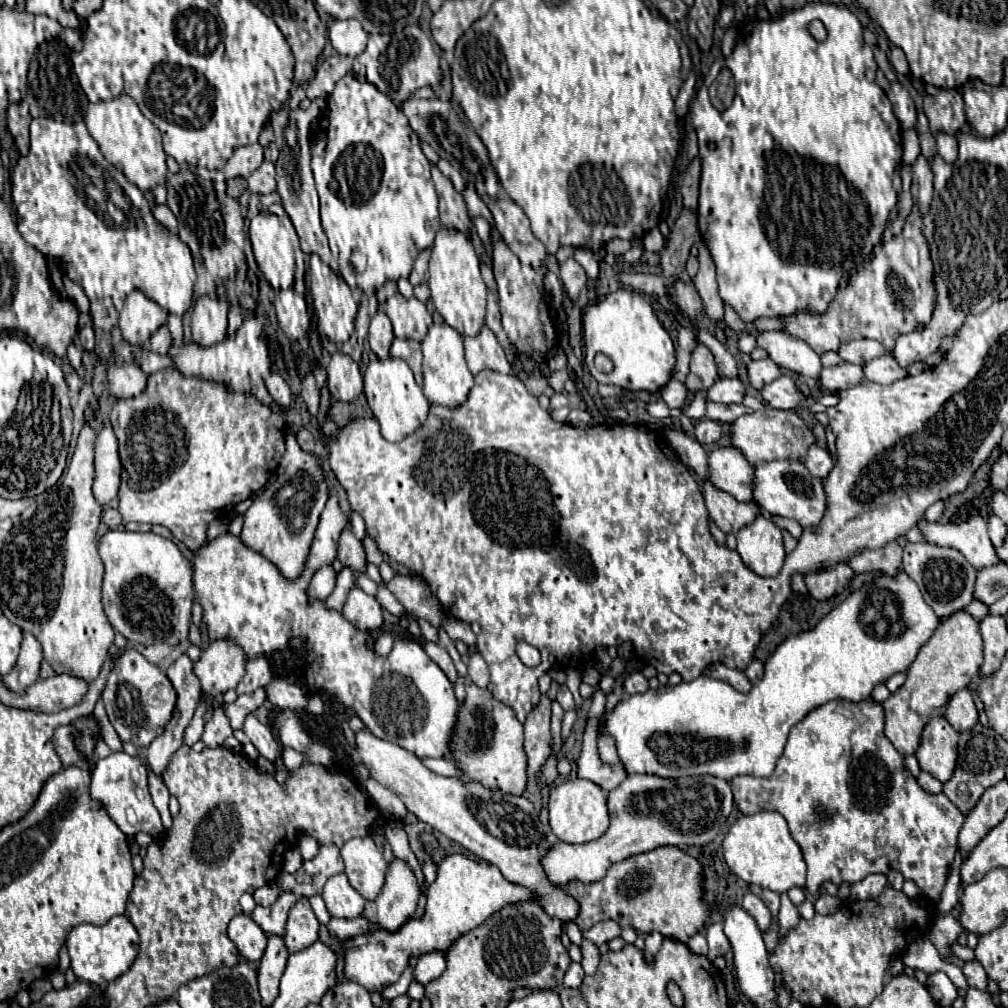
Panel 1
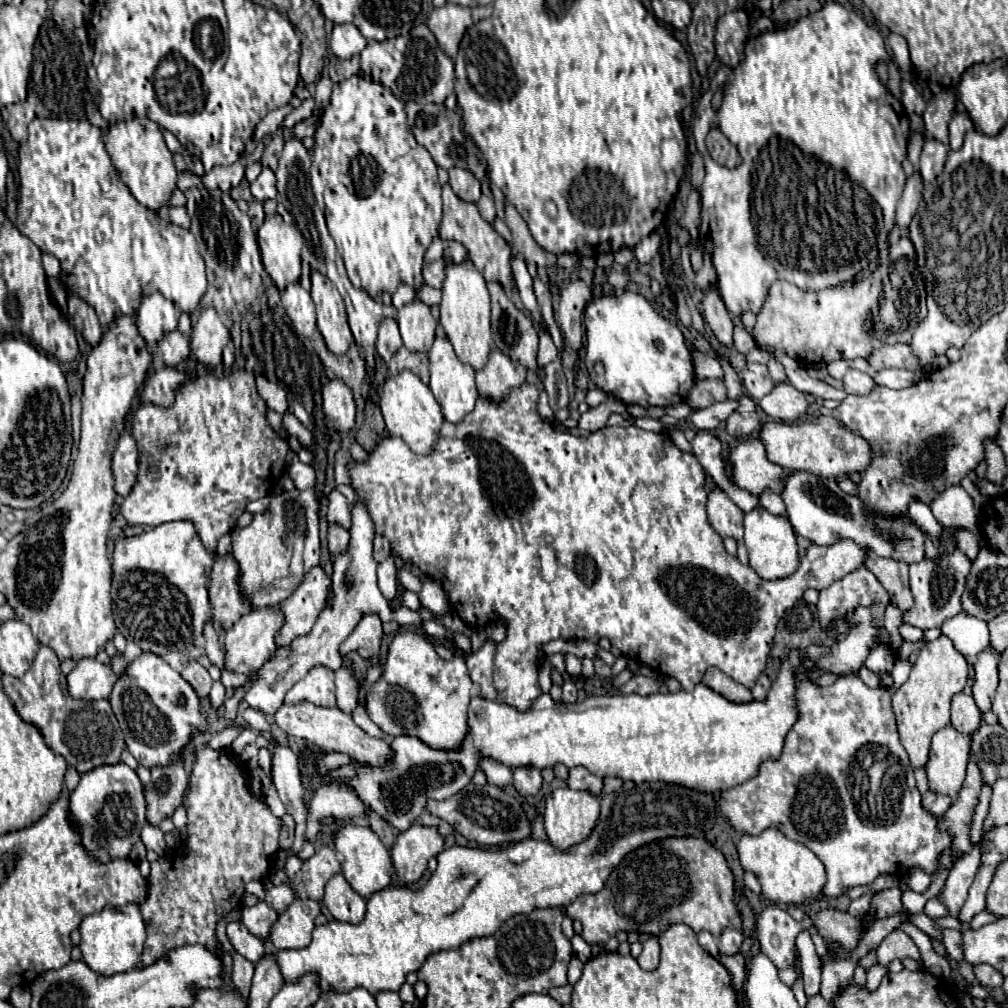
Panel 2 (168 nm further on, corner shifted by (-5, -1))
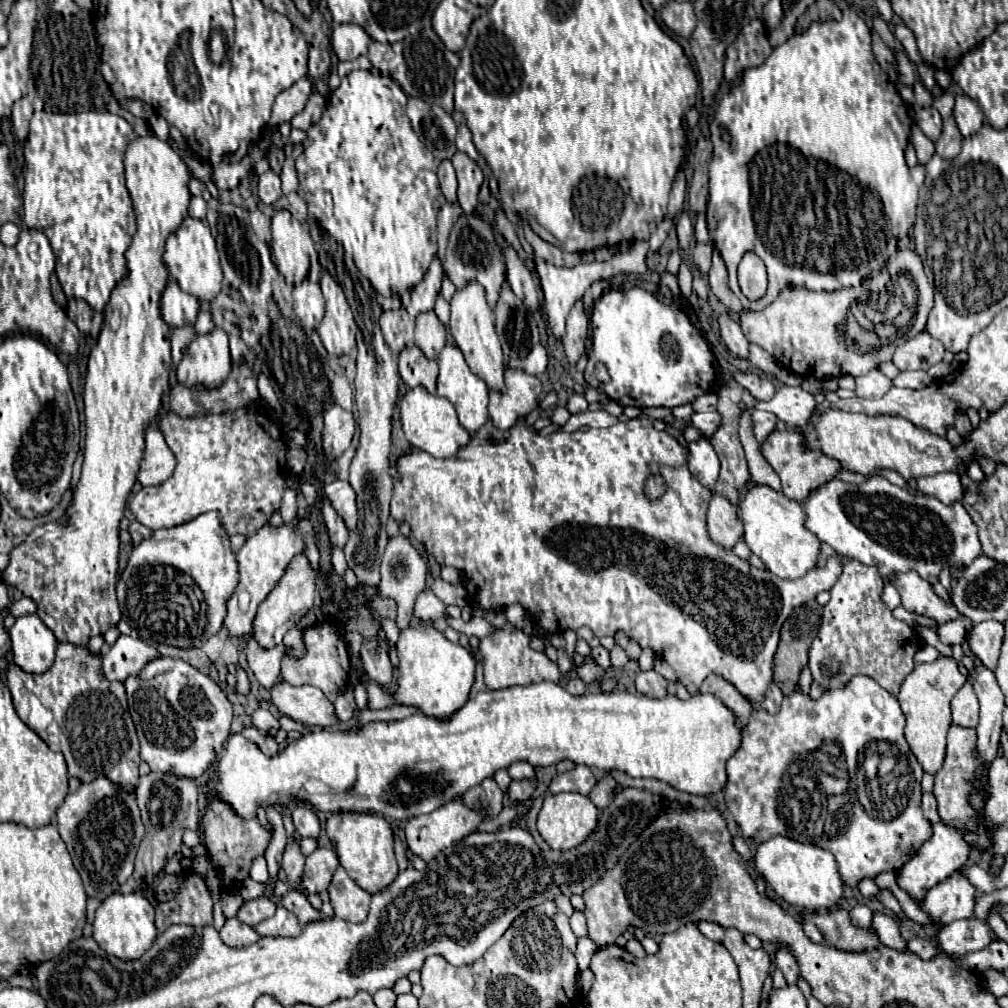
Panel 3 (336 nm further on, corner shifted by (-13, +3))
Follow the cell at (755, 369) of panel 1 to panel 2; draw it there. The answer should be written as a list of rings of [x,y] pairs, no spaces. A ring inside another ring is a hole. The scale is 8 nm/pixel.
[[[747,363],[742,372],[742,380],[750,398],[756,402],[760,402],[774,388],[774,380],[770,378],[768,368],[764,364]]]

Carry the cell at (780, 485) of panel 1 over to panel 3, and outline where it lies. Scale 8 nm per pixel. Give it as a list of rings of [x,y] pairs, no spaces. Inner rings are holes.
[[[870,476],[866,482],[858,484],[844,484],[840,478],[830,480],[824,488],[810,492],[808,500],[802,504],[806,510],[806,526],[814,532],[822,542],[830,544],[842,558],[858,560],[866,566],[876,566],[884,580],[894,582],[896,574],[916,570],[924,580],[936,584],[940,578],[942,564],[948,566],[968,566],[974,558],[982,556],[980,540],[976,524],[972,522],[970,514],[962,506],[962,502],[942,504],[938,498],[928,494],[910,494],[906,488],[890,484],[882,476]]]

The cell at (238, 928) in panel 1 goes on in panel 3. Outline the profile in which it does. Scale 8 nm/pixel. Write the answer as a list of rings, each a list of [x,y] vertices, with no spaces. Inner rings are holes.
[[[228,918],[226,924],[220,930],[220,938],[224,940],[224,944],[228,944],[230,948],[244,948],[248,944],[254,944],[256,940],[260,940],[260,936],[256,934],[256,930],[236,918]]]

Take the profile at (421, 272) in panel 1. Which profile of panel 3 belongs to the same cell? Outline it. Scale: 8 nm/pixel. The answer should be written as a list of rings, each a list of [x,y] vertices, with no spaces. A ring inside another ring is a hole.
[[[460,216],[452,228],[448,252],[446,252],[446,264],[444,270],[448,278],[458,286],[464,288],[470,280],[476,280],[486,290],[486,300],[494,311],[497,305],[498,296],[502,284],[506,282],[506,270],[502,260],[502,246],[496,242],[494,232],[480,216]]]

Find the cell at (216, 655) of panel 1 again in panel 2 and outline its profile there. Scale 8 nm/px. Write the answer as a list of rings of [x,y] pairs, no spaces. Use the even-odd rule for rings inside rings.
[[[260,608],[252,610],[250,614],[242,616],[224,638],[224,652],[226,652],[226,670],[234,674],[246,674],[252,676],[262,668],[262,664],[270,658],[270,652],[274,650],[274,636],[280,630],[280,624],[284,622],[284,614],[278,608]]]

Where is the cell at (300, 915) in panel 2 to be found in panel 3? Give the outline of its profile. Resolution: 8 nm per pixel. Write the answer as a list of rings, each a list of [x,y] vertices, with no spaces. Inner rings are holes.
[[[278,906],[278,910],[274,912],[272,918],[262,920],[260,924],[254,926],[254,930],[260,936],[298,936],[302,932],[302,926],[298,924],[296,916],[292,916],[292,912],[288,912],[286,908]]]

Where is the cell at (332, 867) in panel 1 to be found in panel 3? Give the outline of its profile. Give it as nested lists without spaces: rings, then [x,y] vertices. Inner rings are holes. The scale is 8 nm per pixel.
[[[316,848],[304,864],[304,880],[305,890],[308,892],[324,892],[330,886],[330,880],[334,876],[334,870],[338,868],[338,856],[332,848]]]

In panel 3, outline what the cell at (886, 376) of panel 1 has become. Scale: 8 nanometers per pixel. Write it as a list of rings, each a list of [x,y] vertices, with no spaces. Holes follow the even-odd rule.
[[[918,370],[918,372],[900,372],[892,382],[898,388],[914,388],[916,390],[916,388],[928,386],[932,380],[924,370]]]

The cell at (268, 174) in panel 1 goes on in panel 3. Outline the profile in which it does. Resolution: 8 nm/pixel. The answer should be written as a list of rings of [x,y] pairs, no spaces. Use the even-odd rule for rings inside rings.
[[[268,170],[266,174],[260,176],[260,184],[258,184],[258,196],[260,200],[270,206],[274,204],[280,196],[282,196],[282,190],[280,190],[280,176],[274,174],[272,170]]]

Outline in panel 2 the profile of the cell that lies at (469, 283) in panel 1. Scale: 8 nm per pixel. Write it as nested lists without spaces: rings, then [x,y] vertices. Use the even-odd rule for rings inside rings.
[[[466,258],[460,264],[448,264],[444,270],[446,278],[442,284],[442,302],[440,302],[440,326],[450,338],[456,356],[470,364],[474,370],[484,368],[488,362],[488,352],[492,348],[490,332],[490,294],[486,288],[484,276],[476,266]]]

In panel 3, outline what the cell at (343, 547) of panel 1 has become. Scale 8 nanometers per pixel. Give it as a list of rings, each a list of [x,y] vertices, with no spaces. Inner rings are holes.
[[[322,496],[322,518],[330,536],[330,542],[338,548],[342,548],[348,542],[348,528],[344,524],[344,520],[338,516],[338,512],[330,506],[330,500],[326,496]]]

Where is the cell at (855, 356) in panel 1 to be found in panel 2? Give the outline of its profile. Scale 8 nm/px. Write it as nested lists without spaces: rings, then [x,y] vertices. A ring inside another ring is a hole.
[[[884,344],[872,350],[872,354],[866,360],[876,370],[884,370],[884,368],[916,370],[916,358],[912,356],[912,350],[908,348],[908,344],[892,344],[892,346]]]

